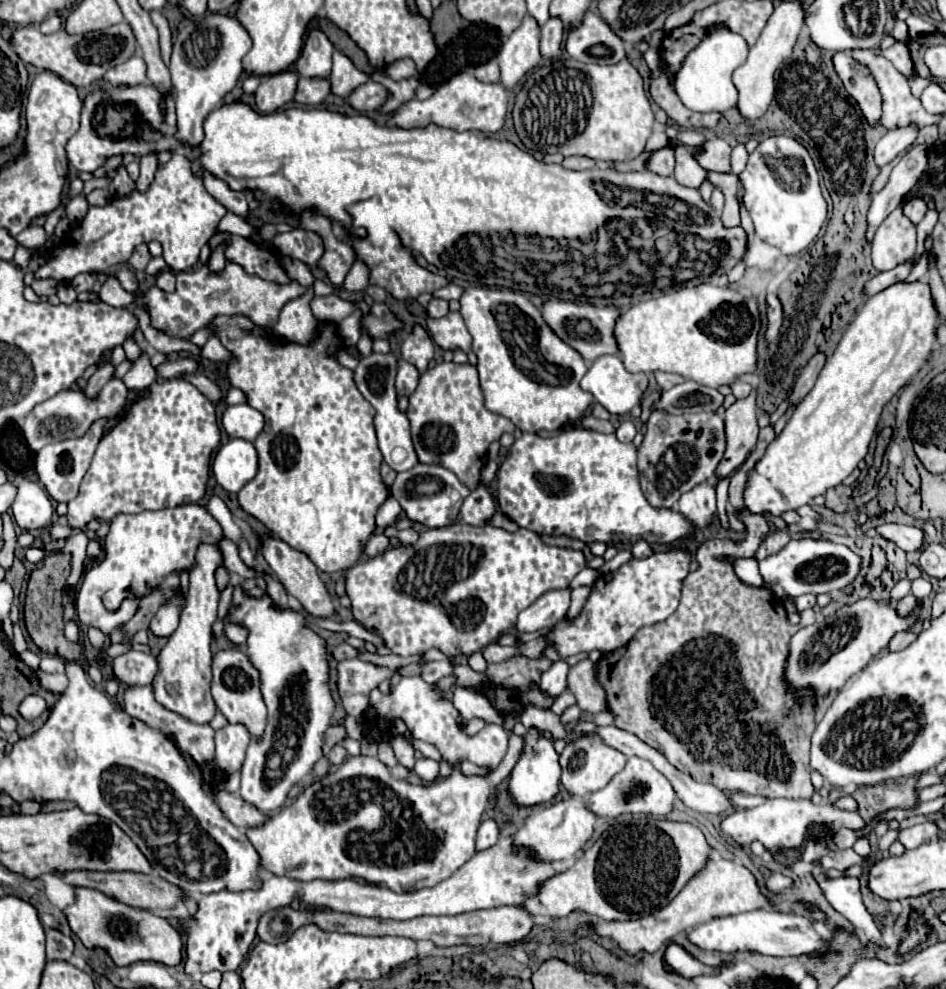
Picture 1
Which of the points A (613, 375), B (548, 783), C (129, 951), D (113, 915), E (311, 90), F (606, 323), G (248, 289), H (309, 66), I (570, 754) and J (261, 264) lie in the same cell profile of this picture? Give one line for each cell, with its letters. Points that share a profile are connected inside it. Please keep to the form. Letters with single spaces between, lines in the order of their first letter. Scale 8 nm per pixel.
A
B
C D
E
F
G
H
I
J

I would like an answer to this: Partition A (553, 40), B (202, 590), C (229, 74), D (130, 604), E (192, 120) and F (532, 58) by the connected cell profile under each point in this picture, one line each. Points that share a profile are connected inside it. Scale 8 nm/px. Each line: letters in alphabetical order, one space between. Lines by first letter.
A
B
C E
D
F

